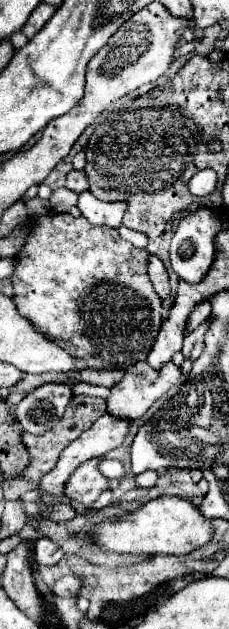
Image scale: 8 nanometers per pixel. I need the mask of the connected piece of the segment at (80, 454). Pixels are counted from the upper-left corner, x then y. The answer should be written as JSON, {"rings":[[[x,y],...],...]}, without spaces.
{"rings":[[[104,413],[100,419],[94,421],[94,425],[92,425],[90,429],[86,429],[76,441],[72,441],[72,443],[64,449],[64,453],[60,455],[56,467],[54,467],[48,475],[44,475],[44,477],[40,479],[38,491],[40,491],[40,493],[48,493],[48,495],[52,495],[52,497],[56,497],[56,499],[62,499],[62,497],[64,497],[64,481],[68,481],[68,477],[70,477],[84,461],[88,461],[88,459],[92,459],[92,457],[106,455],[108,451],[120,447],[120,445],[124,443],[126,435],[128,435],[130,425],[132,425],[132,421],[128,421],[128,419],[110,417],[110,413]]]}

